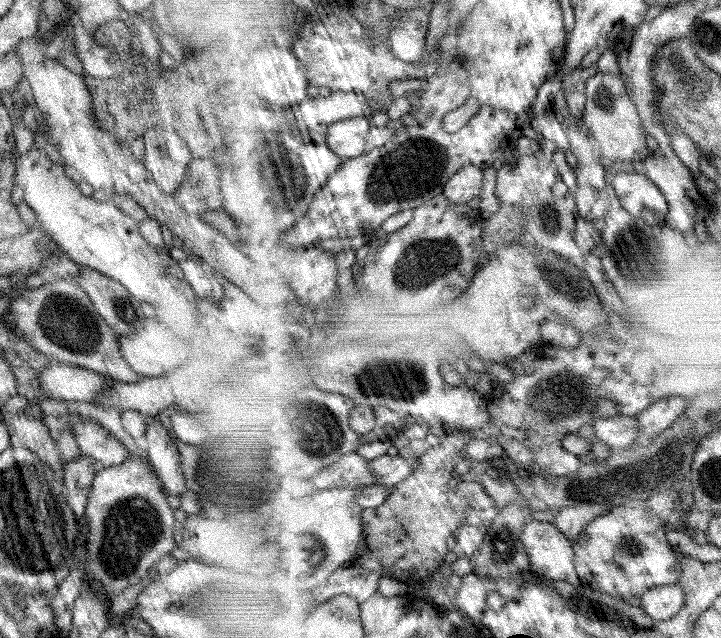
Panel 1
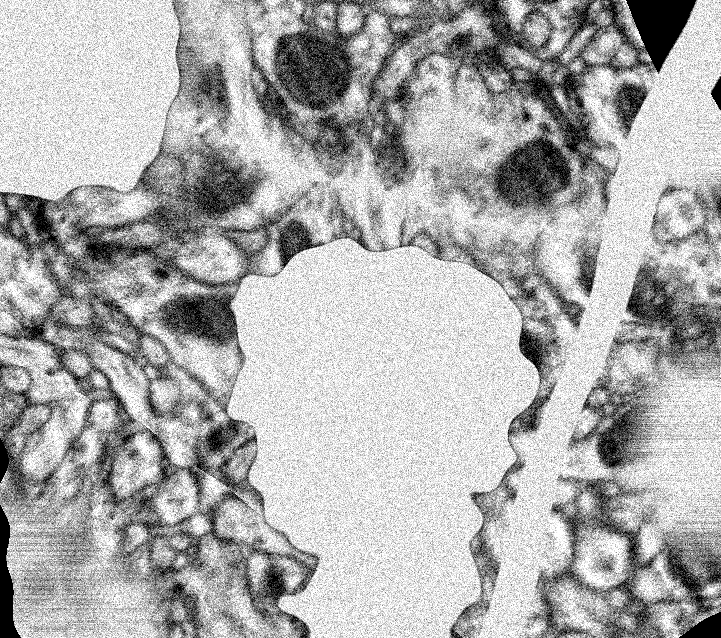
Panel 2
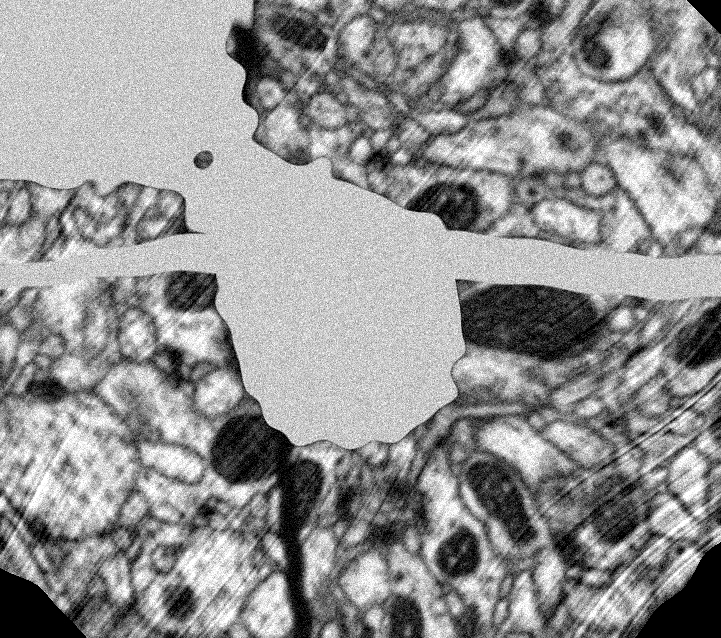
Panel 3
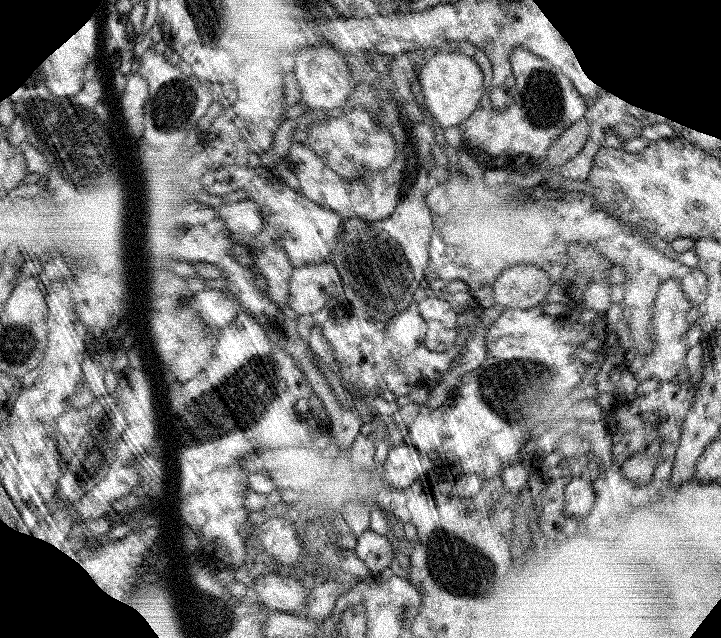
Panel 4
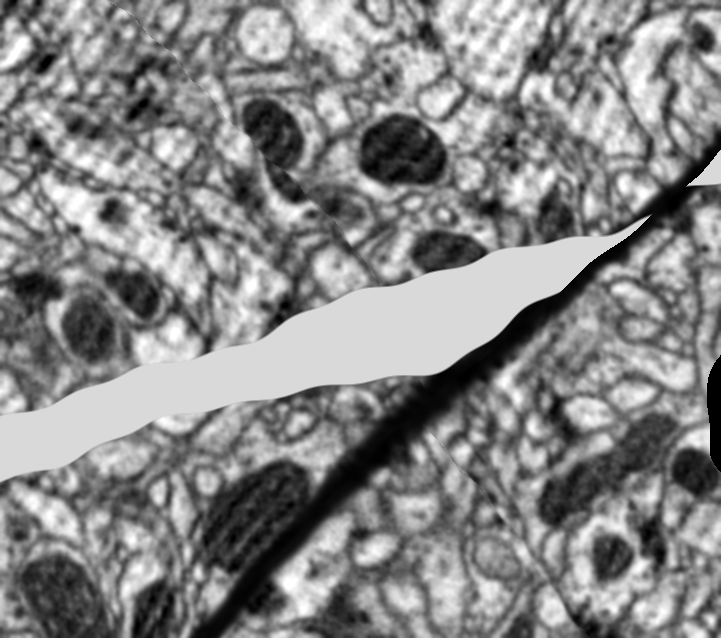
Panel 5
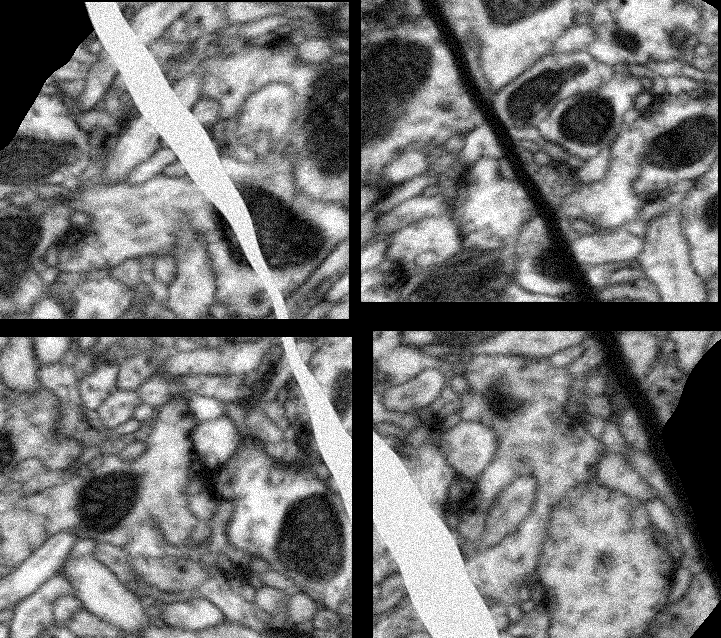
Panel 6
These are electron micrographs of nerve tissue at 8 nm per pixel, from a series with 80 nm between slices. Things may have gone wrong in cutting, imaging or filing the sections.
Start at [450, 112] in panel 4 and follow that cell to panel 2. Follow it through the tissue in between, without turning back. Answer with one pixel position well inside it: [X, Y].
[176, 500]

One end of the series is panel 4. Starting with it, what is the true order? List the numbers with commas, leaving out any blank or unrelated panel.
4, 6, 3, 5, 1, 2

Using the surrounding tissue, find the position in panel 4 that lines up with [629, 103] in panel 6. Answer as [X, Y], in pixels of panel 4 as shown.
[164, 61]

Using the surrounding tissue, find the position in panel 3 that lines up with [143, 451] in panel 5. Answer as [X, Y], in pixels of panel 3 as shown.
[572, 440]

